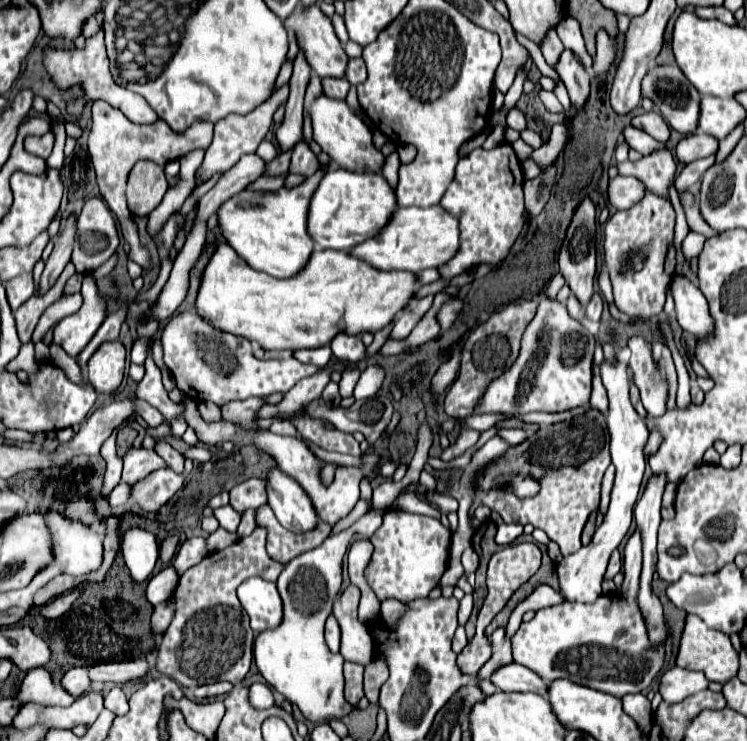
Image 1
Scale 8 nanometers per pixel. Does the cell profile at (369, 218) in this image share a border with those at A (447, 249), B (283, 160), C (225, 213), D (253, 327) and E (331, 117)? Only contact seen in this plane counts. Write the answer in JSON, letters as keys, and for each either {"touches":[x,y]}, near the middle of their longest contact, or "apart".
{"A":{"touches":[378,234]},"B":"apart","C":{"touches":[309,209]},"D":{"touches":[331,248]},"E":{"touches":[357,171]}}

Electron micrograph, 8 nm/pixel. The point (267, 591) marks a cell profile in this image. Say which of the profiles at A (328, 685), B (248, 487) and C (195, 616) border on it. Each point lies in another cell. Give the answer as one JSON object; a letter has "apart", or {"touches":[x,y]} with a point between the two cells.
{"A":{"touches":[283,611]},"B":"apart","C":{"touches":[241,603]}}

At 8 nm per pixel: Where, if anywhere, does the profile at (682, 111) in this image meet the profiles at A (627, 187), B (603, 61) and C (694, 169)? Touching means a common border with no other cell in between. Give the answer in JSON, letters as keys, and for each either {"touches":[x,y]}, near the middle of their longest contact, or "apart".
{"A":"apart","B":"apart","C":"apart"}

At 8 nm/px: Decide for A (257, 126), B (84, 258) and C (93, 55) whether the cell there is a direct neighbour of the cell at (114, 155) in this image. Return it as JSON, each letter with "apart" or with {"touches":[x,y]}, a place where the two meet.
{"A":{"touches":[212,137]},"B":{"touches":[106,204]},"C":{"touches":[123,112]}}

